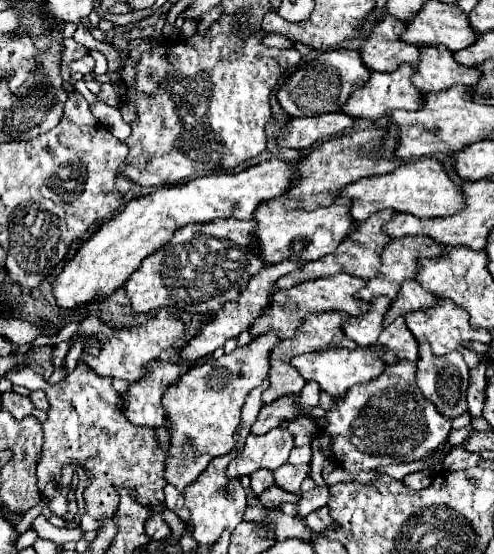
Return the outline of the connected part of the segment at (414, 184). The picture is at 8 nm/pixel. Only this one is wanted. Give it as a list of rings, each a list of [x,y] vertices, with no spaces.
[[[431,157],[409,161],[387,175],[359,179],[349,187],[345,187],[341,195],[353,199],[351,215],[355,221],[365,221],[369,215],[381,209],[395,209],[419,217],[447,217],[447,215],[455,215],[457,211],[461,211],[461,207],[465,207],[461,185],[451,179],[451,175],[447,173],[441,161]]]

